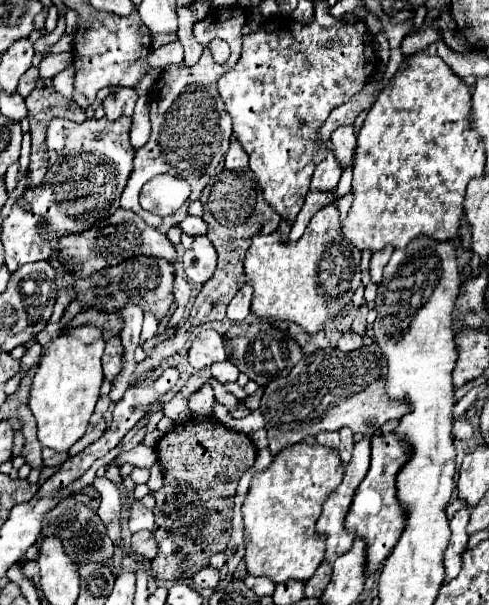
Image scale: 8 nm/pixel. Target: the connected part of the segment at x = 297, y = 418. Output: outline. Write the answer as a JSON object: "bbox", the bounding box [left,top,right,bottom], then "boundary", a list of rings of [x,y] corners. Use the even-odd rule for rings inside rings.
{"bbox":[260,321,410,455],"boundary":[[[274,321],[272,325],[284,329],[304,351],[302,363],[298,363],[288,377],[270,381],[262,395],[260,409],[266,421],[270,441],[268,449],[272,455],[278,455],[282,449],[292,447],[306,437],[316,437],[320,431],[340,431],[342,427],[350,427],[354,433],[372,435],[386,421],[400,419],[406,411],[410,411],[406,403],[388,399],[384,391],[386,361],[382,359],[376,343],[366,341],[362,349],[342,353],[338,349],[304,343],[296,325],[288,325],[284,321]],[[362,385],[366,387],[360,391]]]}

